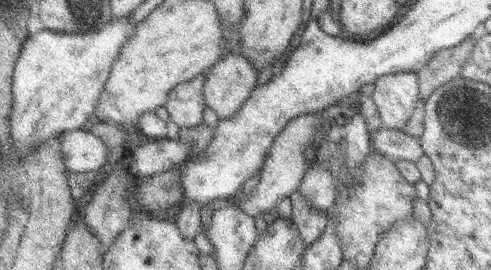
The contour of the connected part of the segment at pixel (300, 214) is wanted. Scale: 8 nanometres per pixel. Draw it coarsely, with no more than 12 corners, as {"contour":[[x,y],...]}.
{"contour":[[297,192],[289,196],[291,222],[306,248],[327,218]]}

